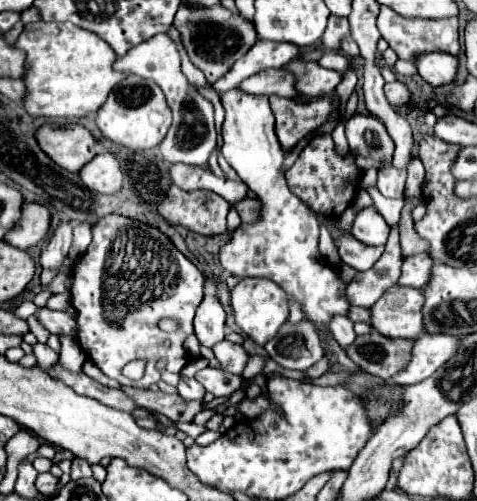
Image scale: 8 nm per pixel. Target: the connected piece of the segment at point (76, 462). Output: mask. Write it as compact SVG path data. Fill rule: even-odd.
M73 458L73 468L71 468L71 480L77 480L77 478L87 478L91 476L91 466L89 462L85 462L85 458Z

